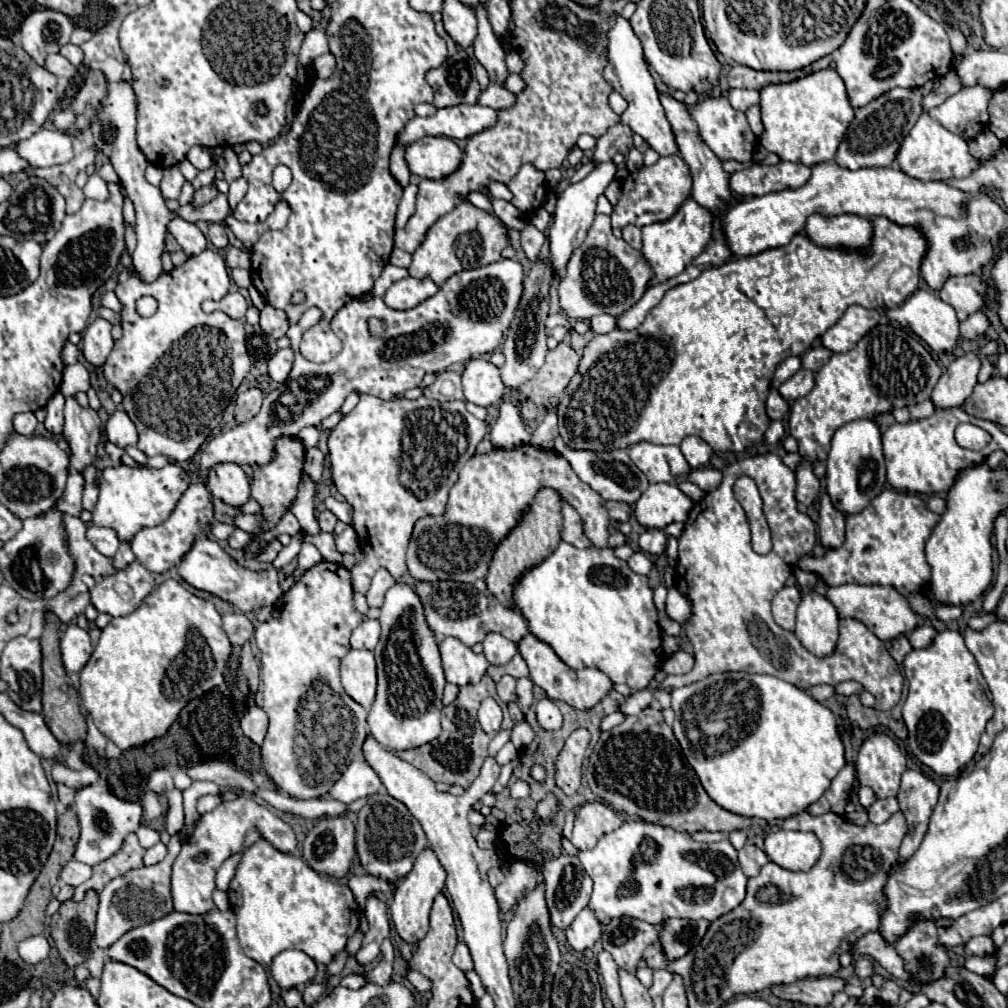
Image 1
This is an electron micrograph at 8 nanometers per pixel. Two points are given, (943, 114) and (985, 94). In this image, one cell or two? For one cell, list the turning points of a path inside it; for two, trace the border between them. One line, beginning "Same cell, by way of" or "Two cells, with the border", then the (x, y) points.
Same cell, by way of (961, 112)

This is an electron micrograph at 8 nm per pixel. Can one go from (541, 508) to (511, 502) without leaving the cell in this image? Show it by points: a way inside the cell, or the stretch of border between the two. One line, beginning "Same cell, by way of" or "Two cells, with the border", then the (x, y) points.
Two cells, with the border (511, 530), (518, 526), (524, 513), (535, 501), (535, 496), (540, 489), (554, 489), (563, 499), (563, 502)

